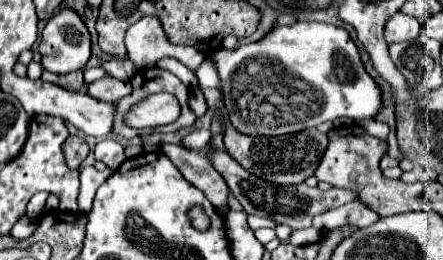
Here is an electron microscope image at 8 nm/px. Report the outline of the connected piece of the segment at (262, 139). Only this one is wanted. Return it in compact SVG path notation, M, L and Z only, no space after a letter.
M205 89L202 91L207 104L211 108L218 108L224 117L226 130L224 130L224 146L226 152L250 174L274 182L274 184L300 184L308 176L314 174L318 168L326 148L328 148L328 136L318 132L316 128L308 128L296 134L286 134L286 136L248 136L232 128L228 112L223 103L223 95L219 89Z

